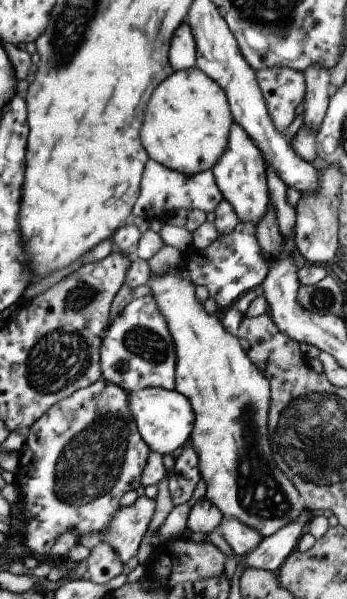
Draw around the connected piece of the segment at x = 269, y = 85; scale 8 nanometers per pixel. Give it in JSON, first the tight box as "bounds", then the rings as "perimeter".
{"bounds":[255,67,305,135],"perimeter":[[[289,67],[255,71],[272,123],[283,135],[296,116],[296,107],[305,99],[305,75]]]}

